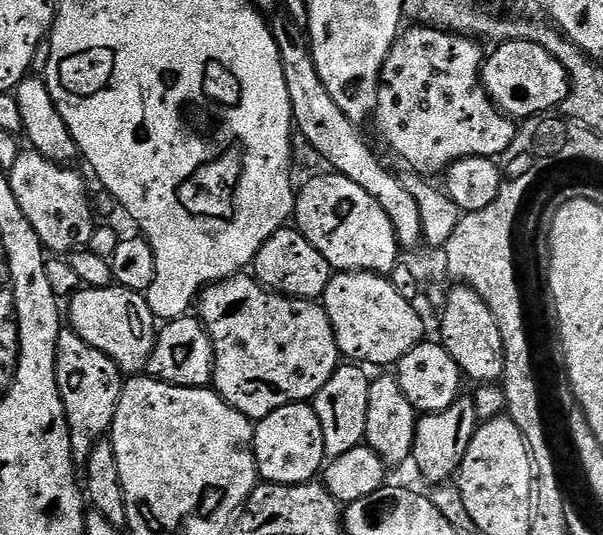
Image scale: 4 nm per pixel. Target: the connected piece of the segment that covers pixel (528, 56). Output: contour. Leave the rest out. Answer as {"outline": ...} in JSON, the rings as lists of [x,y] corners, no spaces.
{"outline":[[[510,40],[500,43],[493,55],[484,59],[481,68],[481,84],[489,99],[502,114],[514,120],[524,120],[544,115],[544,110],[553,110],[569,97],[571,79],[547,48],[528,40]]]}

